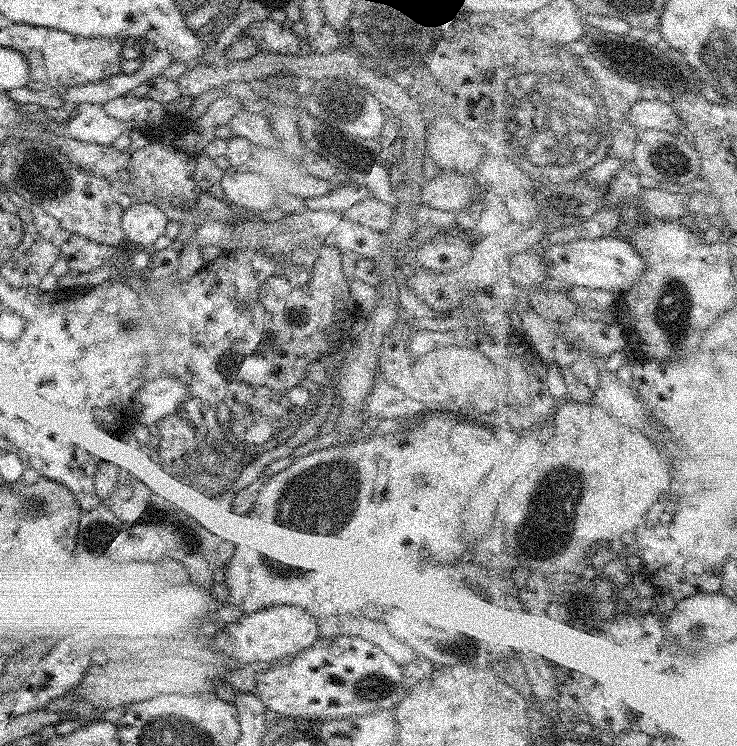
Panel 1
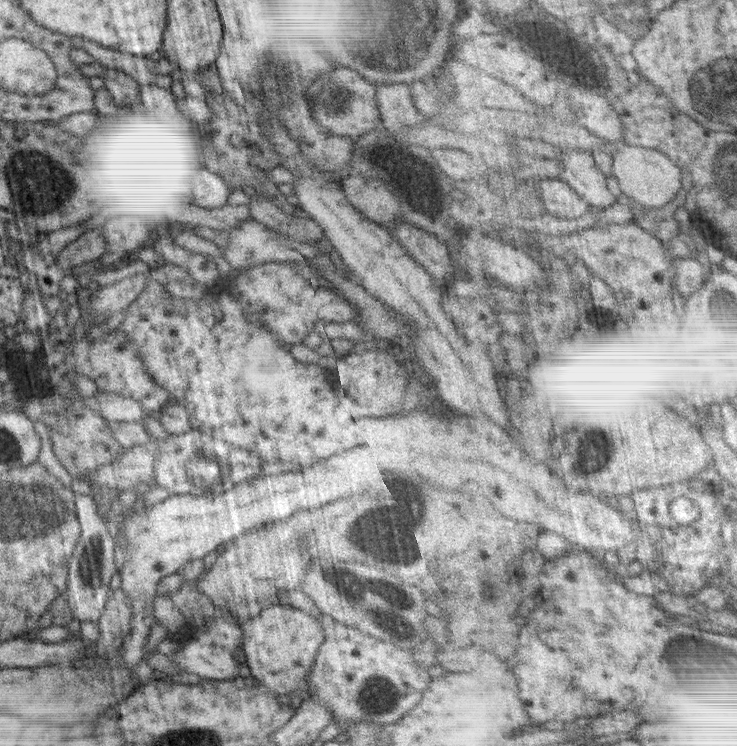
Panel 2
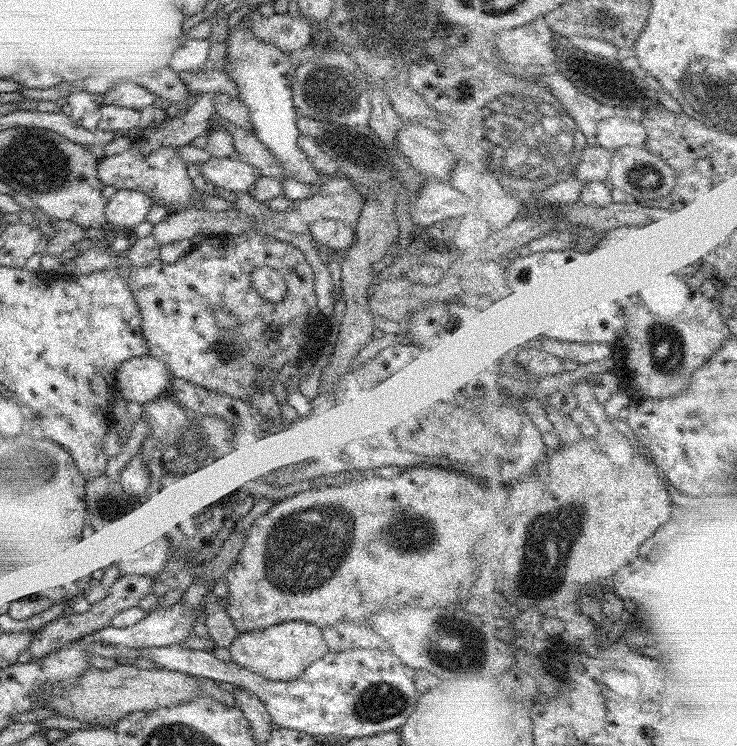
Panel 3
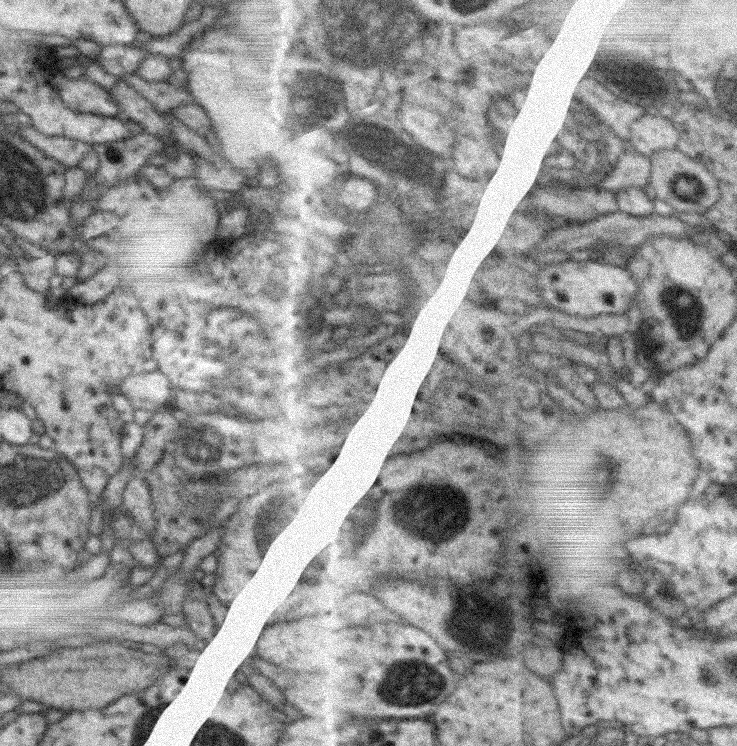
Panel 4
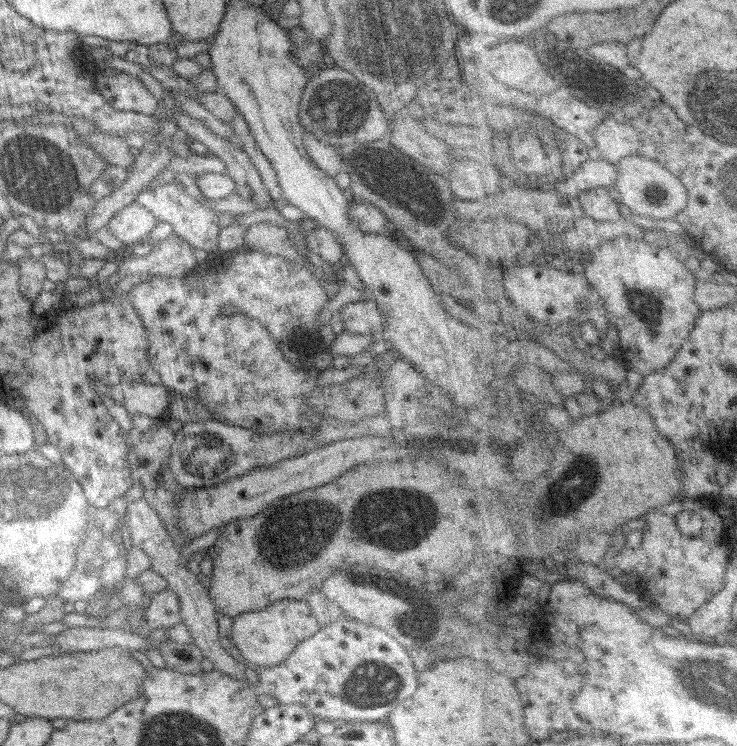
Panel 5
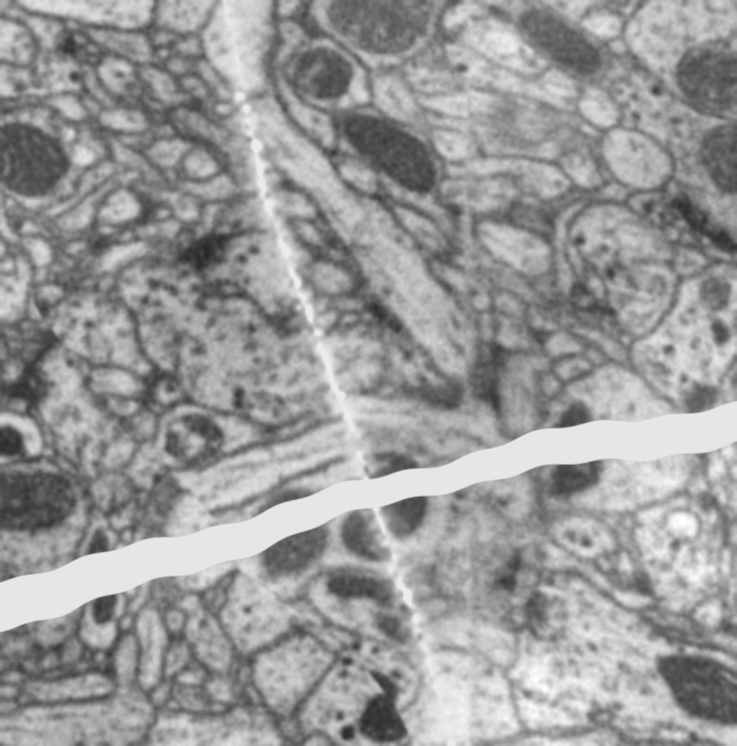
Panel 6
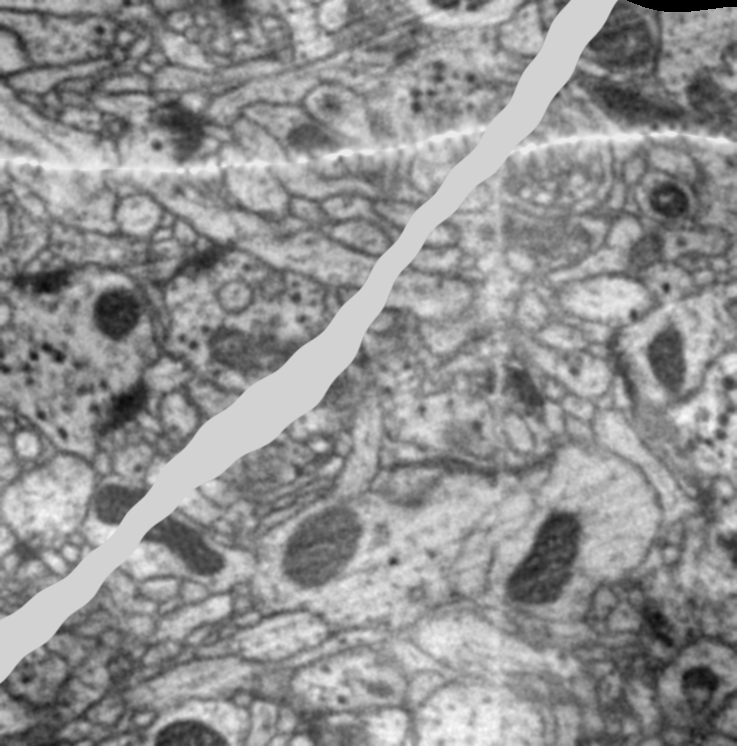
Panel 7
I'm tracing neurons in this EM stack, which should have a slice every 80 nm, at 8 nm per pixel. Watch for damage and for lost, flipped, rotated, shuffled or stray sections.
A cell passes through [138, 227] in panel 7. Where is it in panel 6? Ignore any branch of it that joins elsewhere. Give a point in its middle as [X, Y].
[120, 208]

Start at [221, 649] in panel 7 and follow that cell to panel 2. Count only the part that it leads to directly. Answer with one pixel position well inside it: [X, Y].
[281, 645]

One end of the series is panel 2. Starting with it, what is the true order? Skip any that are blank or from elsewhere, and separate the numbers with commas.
2, 6, 5, 4, 3, 1, 7

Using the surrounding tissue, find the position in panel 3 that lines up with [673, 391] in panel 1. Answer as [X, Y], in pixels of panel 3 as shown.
[667, 432]

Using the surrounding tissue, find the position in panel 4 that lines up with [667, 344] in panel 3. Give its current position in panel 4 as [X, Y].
[689, 316]

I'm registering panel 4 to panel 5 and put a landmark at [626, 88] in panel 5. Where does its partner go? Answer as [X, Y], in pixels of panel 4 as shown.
[656, 80]

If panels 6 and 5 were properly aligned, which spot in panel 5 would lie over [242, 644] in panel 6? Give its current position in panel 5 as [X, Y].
[226, 603]

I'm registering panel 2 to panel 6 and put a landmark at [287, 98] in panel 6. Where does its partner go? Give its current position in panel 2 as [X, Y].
[298, 122]

